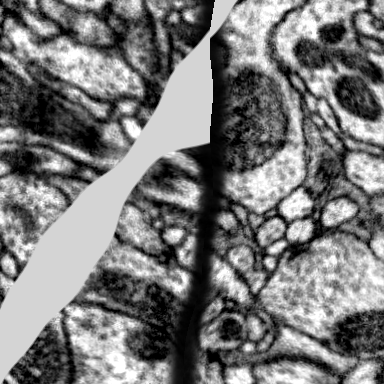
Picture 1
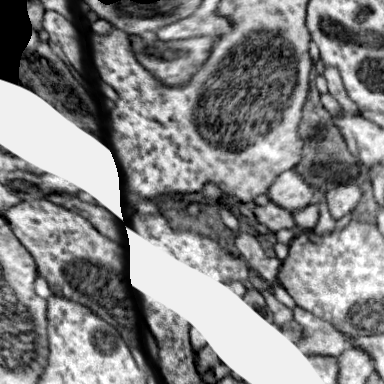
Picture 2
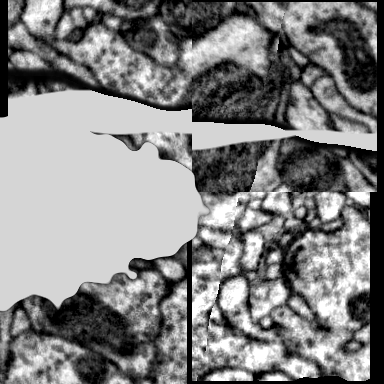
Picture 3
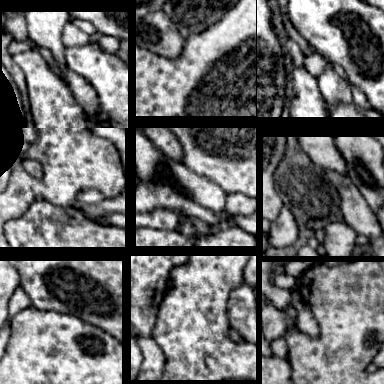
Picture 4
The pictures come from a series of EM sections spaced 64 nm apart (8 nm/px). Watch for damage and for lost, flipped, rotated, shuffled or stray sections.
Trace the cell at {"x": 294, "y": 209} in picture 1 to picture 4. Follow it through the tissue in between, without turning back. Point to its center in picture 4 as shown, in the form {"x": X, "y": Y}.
{"x": 284, "y": 231}

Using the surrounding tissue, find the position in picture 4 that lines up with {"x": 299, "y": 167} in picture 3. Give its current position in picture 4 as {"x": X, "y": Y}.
{"x": 302, "y": 187}

